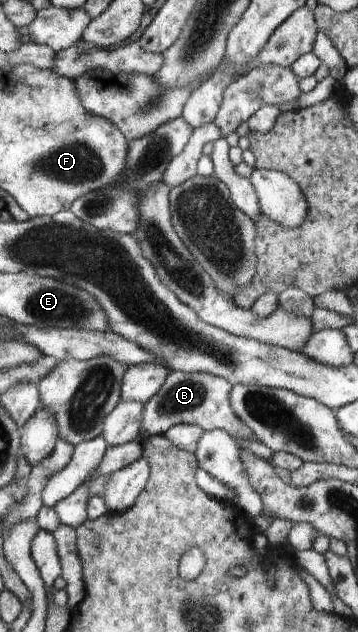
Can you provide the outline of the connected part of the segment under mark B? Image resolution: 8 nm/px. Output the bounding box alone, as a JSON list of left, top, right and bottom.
[142,370,255,440]

